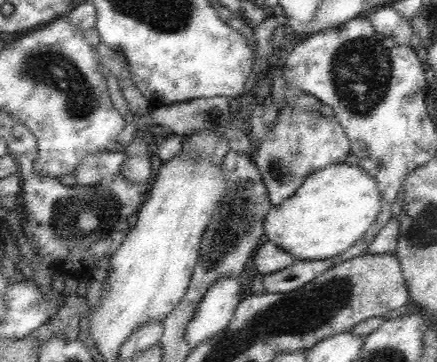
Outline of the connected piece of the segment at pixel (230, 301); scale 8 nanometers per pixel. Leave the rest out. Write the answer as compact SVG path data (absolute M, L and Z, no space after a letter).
M239 276L218 279L197 306L195 316L184 331L185 342L198 346L223 331L233 320L240 302Z

